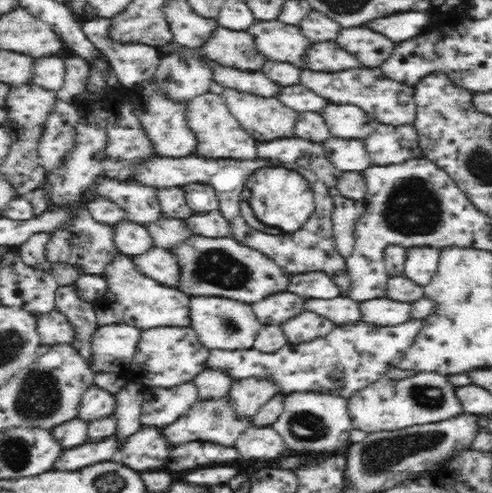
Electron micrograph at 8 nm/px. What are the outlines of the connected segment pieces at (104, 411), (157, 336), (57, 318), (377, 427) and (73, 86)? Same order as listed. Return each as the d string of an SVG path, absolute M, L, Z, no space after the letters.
M92 384L84 392L79 406L78 417L90 422L115 412L117 402L114 393Z
M190 326L142 329L142 336L134 356L134 371L145 386L172 388L187 383L208 367L210 349L200 341L198 333Z
M58 309L39 315L40 340L44 345L72 343L78 338L76 327L68 316Z
M416 372L414 376L404 378L404 380L390 379L384 375L378 382L366 386L364 390L360 390L354 396L348 398L351 401L351 414L354 428L356 430L364 430L368 433L399 431L411 426L432 424L456 416L464 416L466 412L464 412L462 401L456 395L456 388L454 384L450 384L447 376L437 372Z
M67 51L64 53L67 61L66 78L62 88L56 91L59 100L66 104L73 104L78 96L86 93L88 76L90 76L90 65L79 56Z

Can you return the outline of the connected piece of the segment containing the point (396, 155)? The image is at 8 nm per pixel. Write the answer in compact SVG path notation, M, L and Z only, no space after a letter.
M380 123L363 141L373 165L401 164L424 156L418 141L418 131L413 123L403 125Z

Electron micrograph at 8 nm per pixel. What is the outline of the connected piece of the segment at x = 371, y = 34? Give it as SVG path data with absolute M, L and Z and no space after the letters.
M365 25L342 27L336 41L352 54L360 57L364 67L380 67L398 46L394 40L378 34Z

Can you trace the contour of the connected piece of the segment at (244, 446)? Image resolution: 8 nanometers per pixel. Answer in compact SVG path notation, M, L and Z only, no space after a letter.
M252 426L237 441L236 449L242 454L242 458L254 458L254 460L270 460L280 458L288 452L288 446L282 436L272 428L256 428Z

